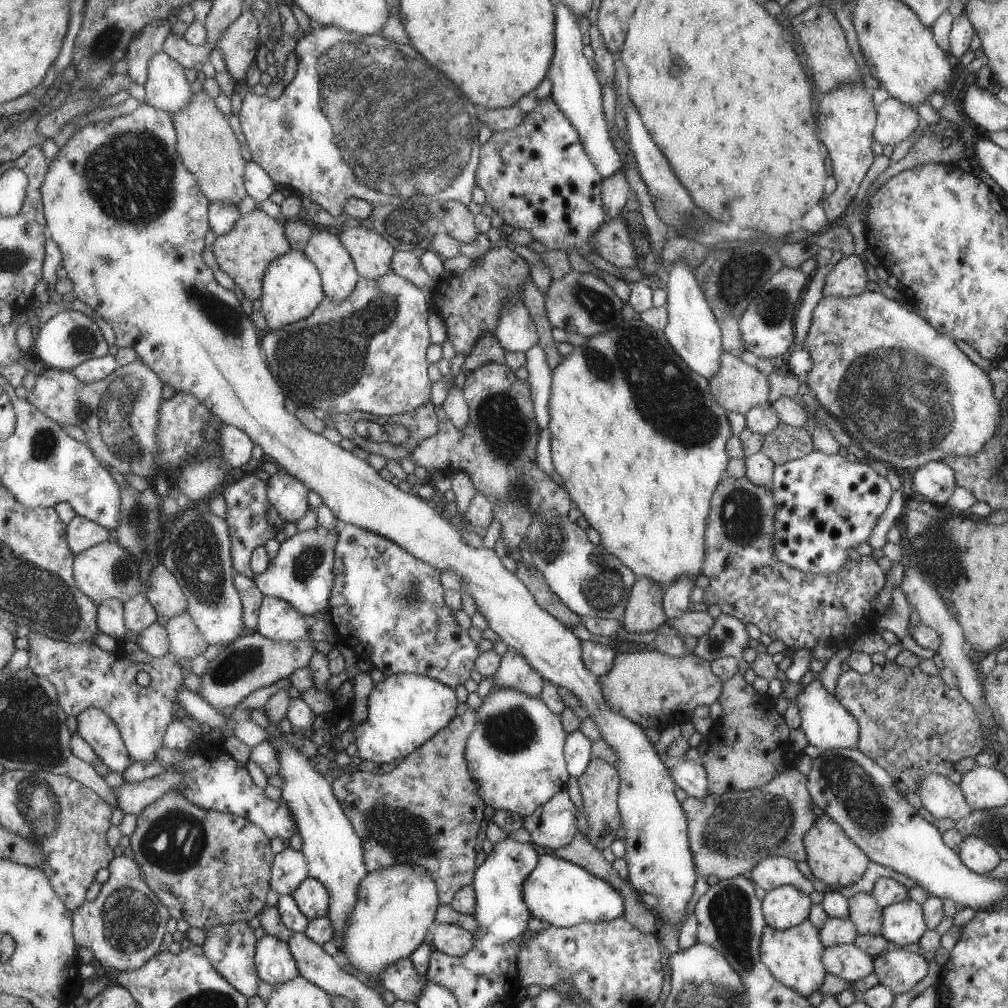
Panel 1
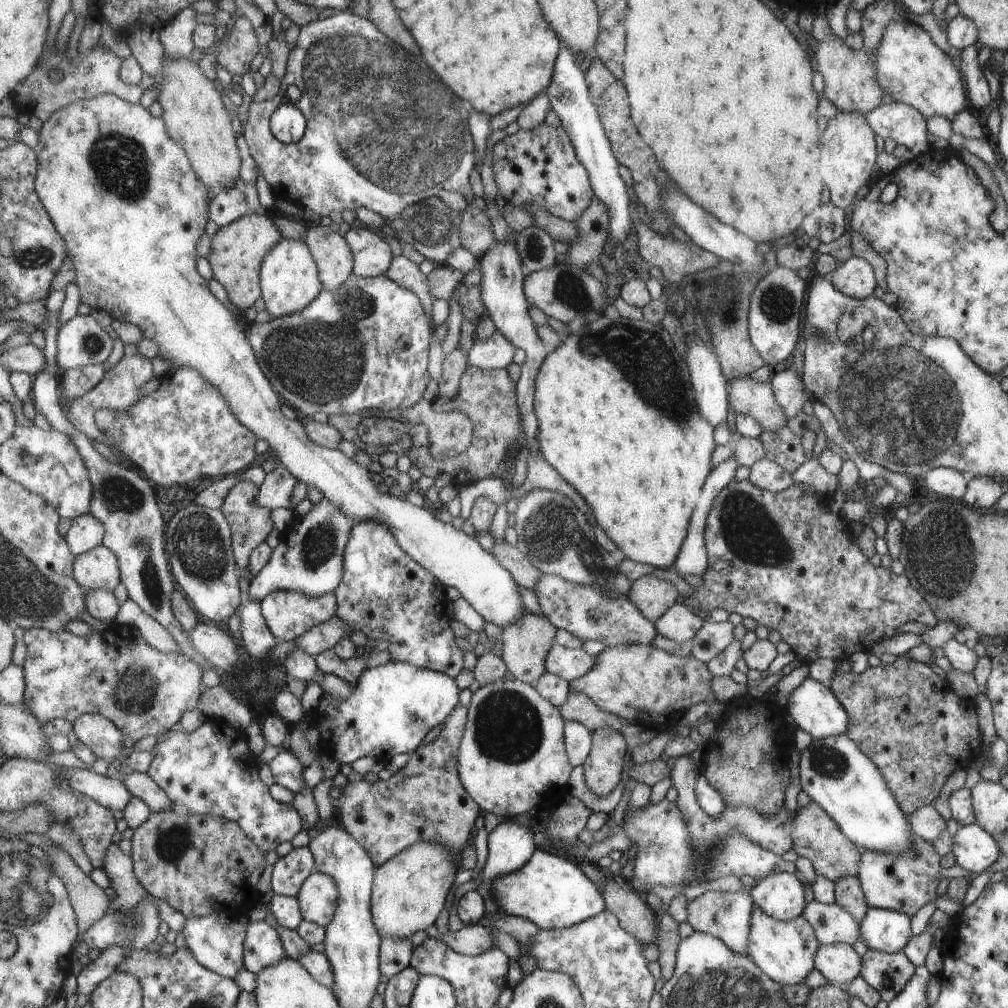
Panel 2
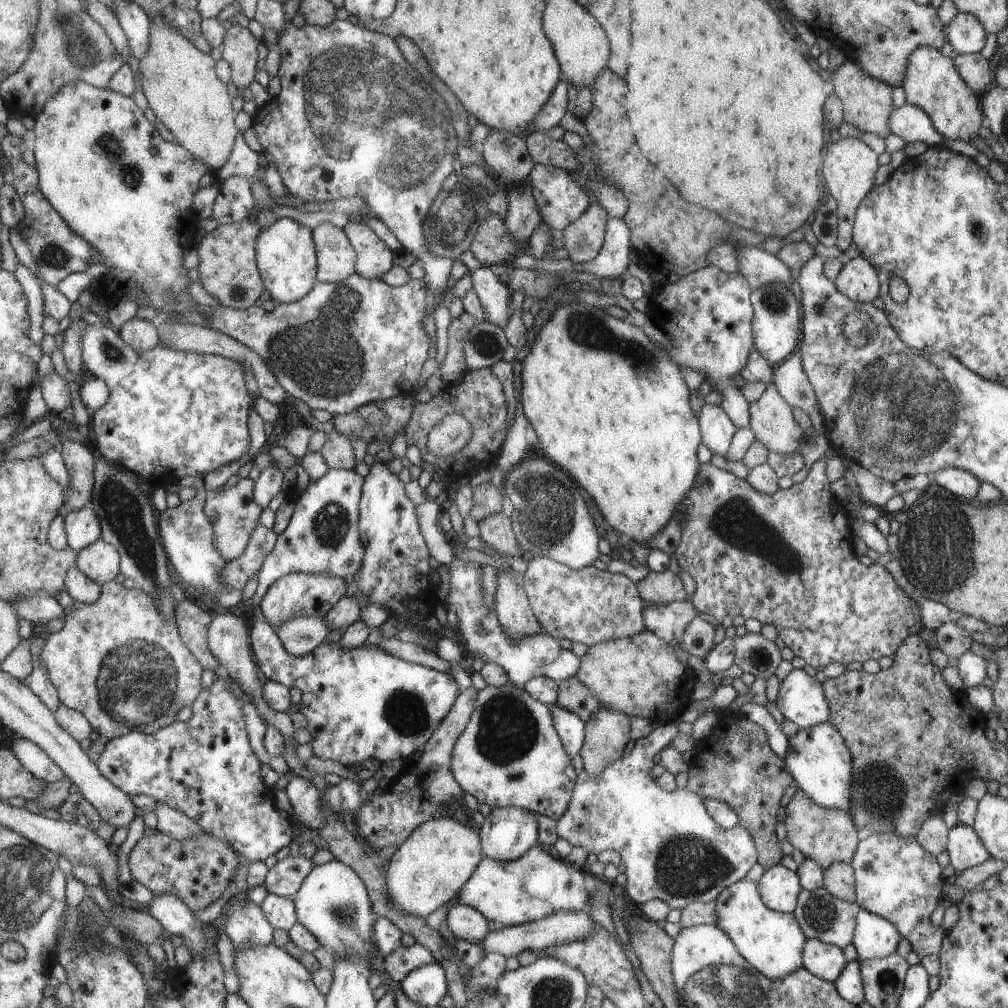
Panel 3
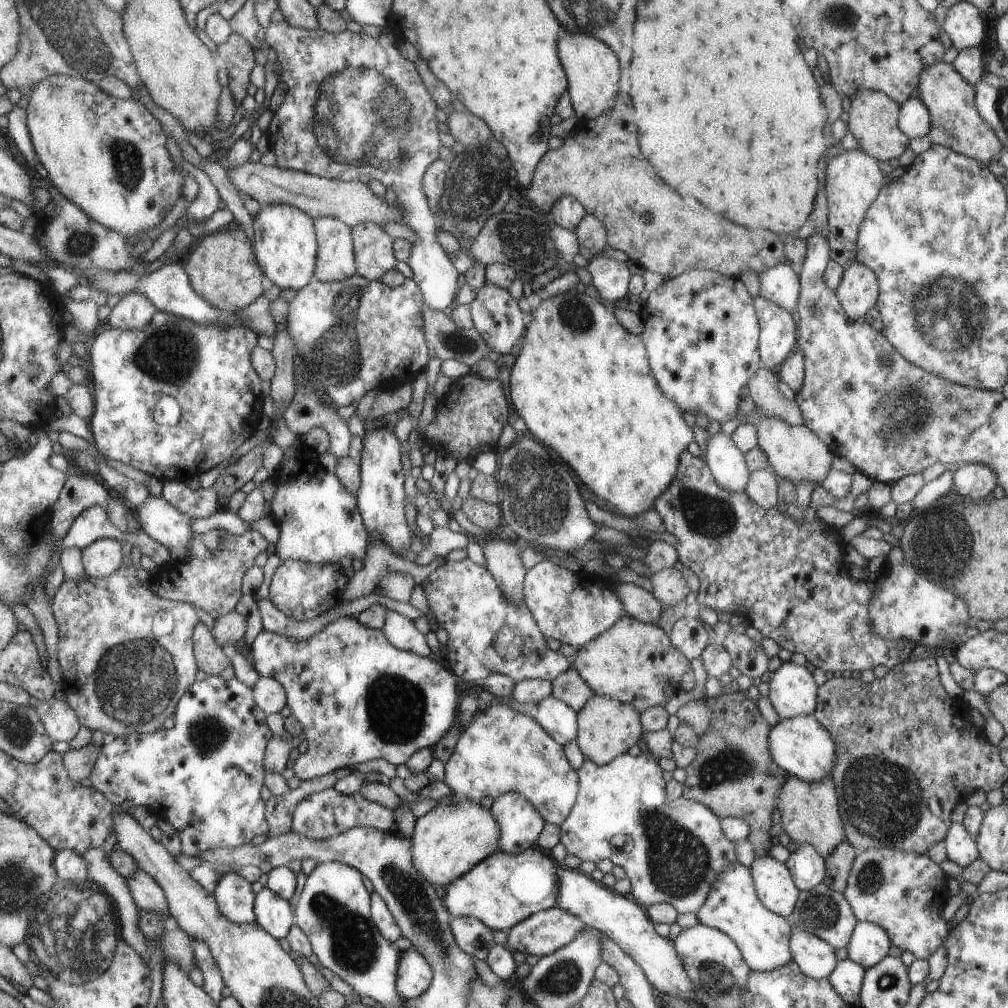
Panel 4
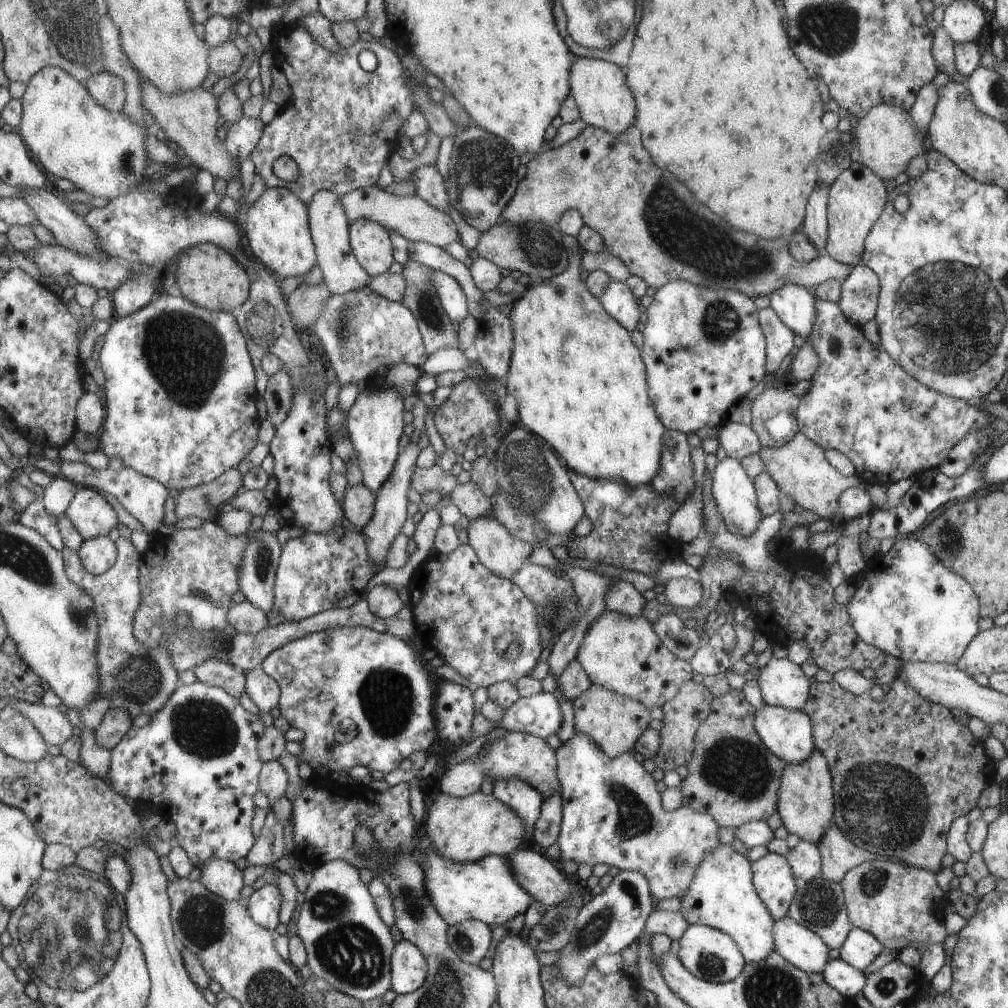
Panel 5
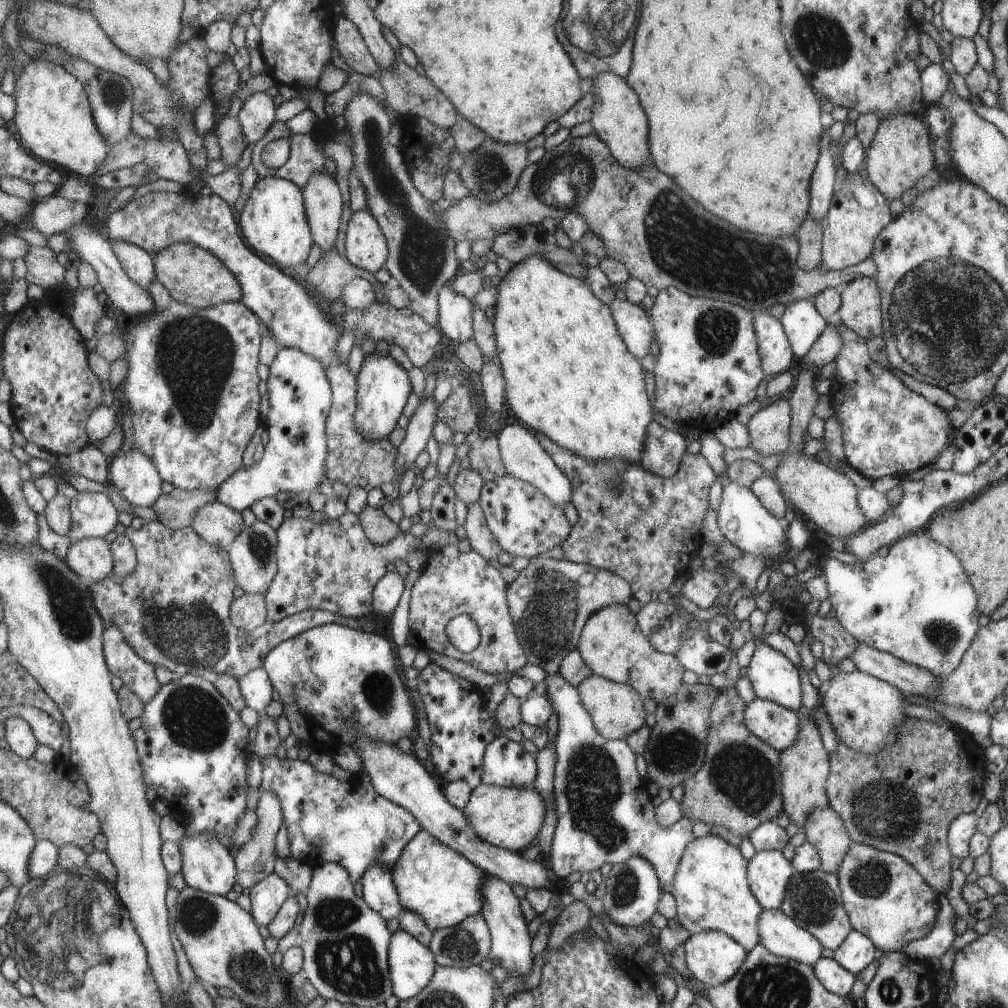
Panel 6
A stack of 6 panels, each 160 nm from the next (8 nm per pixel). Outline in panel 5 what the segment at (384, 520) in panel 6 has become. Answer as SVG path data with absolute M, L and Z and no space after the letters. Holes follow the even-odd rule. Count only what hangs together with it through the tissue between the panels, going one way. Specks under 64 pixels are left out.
M367 485L348 487L344 498L346 518L355 526L362 529L375 516L376 492Z

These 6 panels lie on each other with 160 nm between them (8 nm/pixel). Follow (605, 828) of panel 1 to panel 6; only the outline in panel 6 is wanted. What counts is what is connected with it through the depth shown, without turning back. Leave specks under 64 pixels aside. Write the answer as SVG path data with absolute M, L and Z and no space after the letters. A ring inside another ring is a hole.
M587 675L577 686L582 705L590 713L596 731L607 739L624 739L643 726L645 710L641 706L641 697L630 685L616 683L597 675Z

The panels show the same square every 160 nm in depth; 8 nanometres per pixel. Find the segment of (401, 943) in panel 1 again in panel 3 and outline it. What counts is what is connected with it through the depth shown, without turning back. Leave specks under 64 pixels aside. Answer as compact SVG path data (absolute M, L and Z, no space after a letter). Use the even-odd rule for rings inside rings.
M437 817L413 832L385 871L390 903L404 913L426 917L458 895L484 859L480 831L453 817Z

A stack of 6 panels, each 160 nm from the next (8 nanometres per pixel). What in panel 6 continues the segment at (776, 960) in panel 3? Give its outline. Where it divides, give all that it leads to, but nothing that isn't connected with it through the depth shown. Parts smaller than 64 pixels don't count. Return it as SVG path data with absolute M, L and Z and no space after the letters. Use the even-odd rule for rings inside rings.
M711 833L691 839L669 892L676 904L677 921L683 929L690 933L702 930L727 933L748 951L757 946L760 939L758 920L763 908L746 883L748 861L739 852L739 848Z

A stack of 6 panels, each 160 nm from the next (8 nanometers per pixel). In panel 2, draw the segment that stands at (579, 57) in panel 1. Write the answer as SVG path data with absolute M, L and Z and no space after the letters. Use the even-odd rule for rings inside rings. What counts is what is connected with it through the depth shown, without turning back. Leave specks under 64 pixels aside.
M564 43L558 50L558 58L554 62L553 78L551 84L545 89L551 99L551 108L559 118L561 127L572 142L575 156L583 164L588 172L590 184L594 189L594 197L597 197L606 207L608 216L608 233L606 238L606 254L610 255L614 246L621 244L632 227L627 207L628 197L625 192L625 184L617 173L618 162L610 148L606 133L602 127L602 121L593 98L589 93L589 86L585 81L585 74L577 68L573 49Z

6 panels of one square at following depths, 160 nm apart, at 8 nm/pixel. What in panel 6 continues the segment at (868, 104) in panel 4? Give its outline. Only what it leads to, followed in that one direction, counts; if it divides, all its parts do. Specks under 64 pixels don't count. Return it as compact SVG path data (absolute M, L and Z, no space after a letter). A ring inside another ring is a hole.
M899 113L895 118L881 118L868 146L863 166L871 184L874 184L887 200L899 198L905 190L909 190L915 184L917 178L928 174L929 168L933 168L934 154L931 154L929 139L925 126L921 124L919 118L915 118L915 114Z

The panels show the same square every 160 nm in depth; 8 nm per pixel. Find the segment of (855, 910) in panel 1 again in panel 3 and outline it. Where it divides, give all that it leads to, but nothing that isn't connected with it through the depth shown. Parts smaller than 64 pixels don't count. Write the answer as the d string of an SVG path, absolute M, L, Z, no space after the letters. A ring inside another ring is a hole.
M835 861L822 871L822 886L833 897L853 903L854 872L846 862Z

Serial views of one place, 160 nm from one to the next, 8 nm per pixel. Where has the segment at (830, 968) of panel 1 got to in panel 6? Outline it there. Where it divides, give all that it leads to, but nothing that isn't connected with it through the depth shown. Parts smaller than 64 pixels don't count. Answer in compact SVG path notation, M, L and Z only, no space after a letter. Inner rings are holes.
M762 909L758 920L758 936L758 944L775 956L811 967L821 958L822 945L817 938L780 909Z

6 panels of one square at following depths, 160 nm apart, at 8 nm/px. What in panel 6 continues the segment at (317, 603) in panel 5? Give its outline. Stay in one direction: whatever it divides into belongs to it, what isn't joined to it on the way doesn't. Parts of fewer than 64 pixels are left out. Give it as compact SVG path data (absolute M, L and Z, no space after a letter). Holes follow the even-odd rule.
M349 511L336 519L322 520L318 523L311 519L292 516L283 521L277 532L278 573L265 594L268 602L268 620L271 622L286 619L288 616L309 609L329 611L352 619L369 617L375 612L374 590L382 576L388 573L387 564L397 559L406 560L415 545L419 545L429 554L429 546L425 546L423 540L415 538L409 532L402 532L388 545L378 545L367 536L360 516L356 516Z

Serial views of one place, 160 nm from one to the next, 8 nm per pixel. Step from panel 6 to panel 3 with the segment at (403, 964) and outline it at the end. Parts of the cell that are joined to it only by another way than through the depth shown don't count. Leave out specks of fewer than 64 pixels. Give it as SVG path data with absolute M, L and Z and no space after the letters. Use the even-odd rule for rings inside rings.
M439 961L412 970L401 982L401 987L414 1003L426 1007L437 1006L449 992L447 974Z

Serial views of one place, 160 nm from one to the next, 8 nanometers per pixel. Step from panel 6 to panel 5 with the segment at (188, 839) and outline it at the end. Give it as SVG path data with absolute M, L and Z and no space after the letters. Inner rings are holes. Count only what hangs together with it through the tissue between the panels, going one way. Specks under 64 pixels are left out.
M209 859L197 868L200 870L199 881L212 893L229 902L241 898L245 880L243 880L243 871L239 870L233 861Z

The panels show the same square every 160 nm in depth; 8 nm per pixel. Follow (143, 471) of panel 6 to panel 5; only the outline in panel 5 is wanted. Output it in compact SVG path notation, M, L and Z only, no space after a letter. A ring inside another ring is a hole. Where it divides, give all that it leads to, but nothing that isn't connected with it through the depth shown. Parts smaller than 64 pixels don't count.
M65 461L62 464L61 475L80 486L96 488L98 491L112 494L127 512L142 523L148 533L157 534L156 530L165 518L165 502L169 498L169 489L162 482L124 465L122 469L109 467L103 470L95 470L86 463L71 461Z

